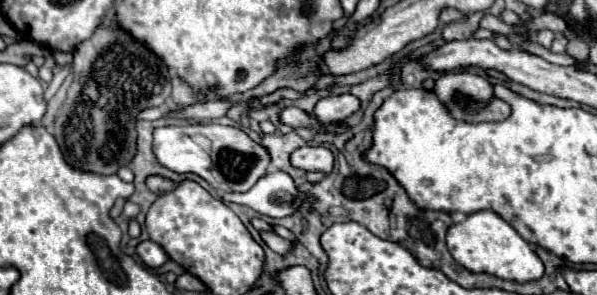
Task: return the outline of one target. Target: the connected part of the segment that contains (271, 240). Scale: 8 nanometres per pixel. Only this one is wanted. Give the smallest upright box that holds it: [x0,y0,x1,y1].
[261,233,293,255]

